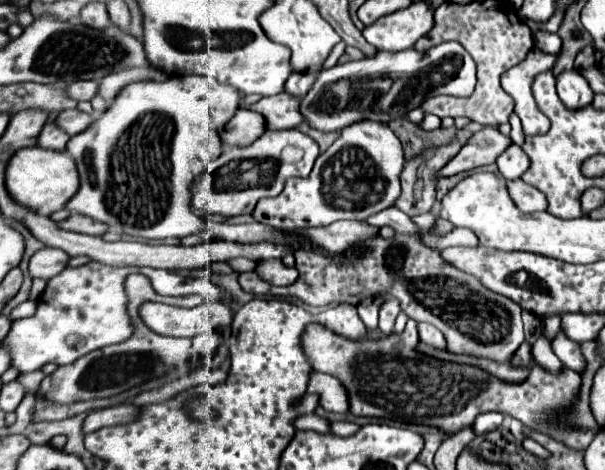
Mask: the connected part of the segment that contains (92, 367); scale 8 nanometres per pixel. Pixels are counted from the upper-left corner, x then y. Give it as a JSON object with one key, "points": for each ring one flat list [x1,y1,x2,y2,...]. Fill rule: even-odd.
{"points":[[130,274,126,278,126,292,130,298,130,306,128,312,132,316,134,328,136,332,132,334,132,338,128,338,124,344,116,344,116,346,108,346,102,350,94,350,82,358,78,358,74,364,68,366,58,366,56,372,48,374,42,384,40,384,40,394,52,402,58,404,68,404,68,402,78,402,78,400,90,400,90,398,110,398,116,396,120,392,126,392,134,386,140,386,152,378,160,378,160,376,174,376,174,372,182,370,182,356,184,356,184,364,190,360,196,360,198,356,216,356,216,350,220,344,226,342,226,338,218,332,216,340,212,340,208,334,200,336,200,338,170,338,170,336,160,336,156,332,152,332,150,328,146,328,146,324,142,322,138,308,144,302,166,302,166,304,174,304,174,306,198,306,200,304,200,296,186,296,186,298,166,298,160,296,152,290,150,280,142,274]]}

